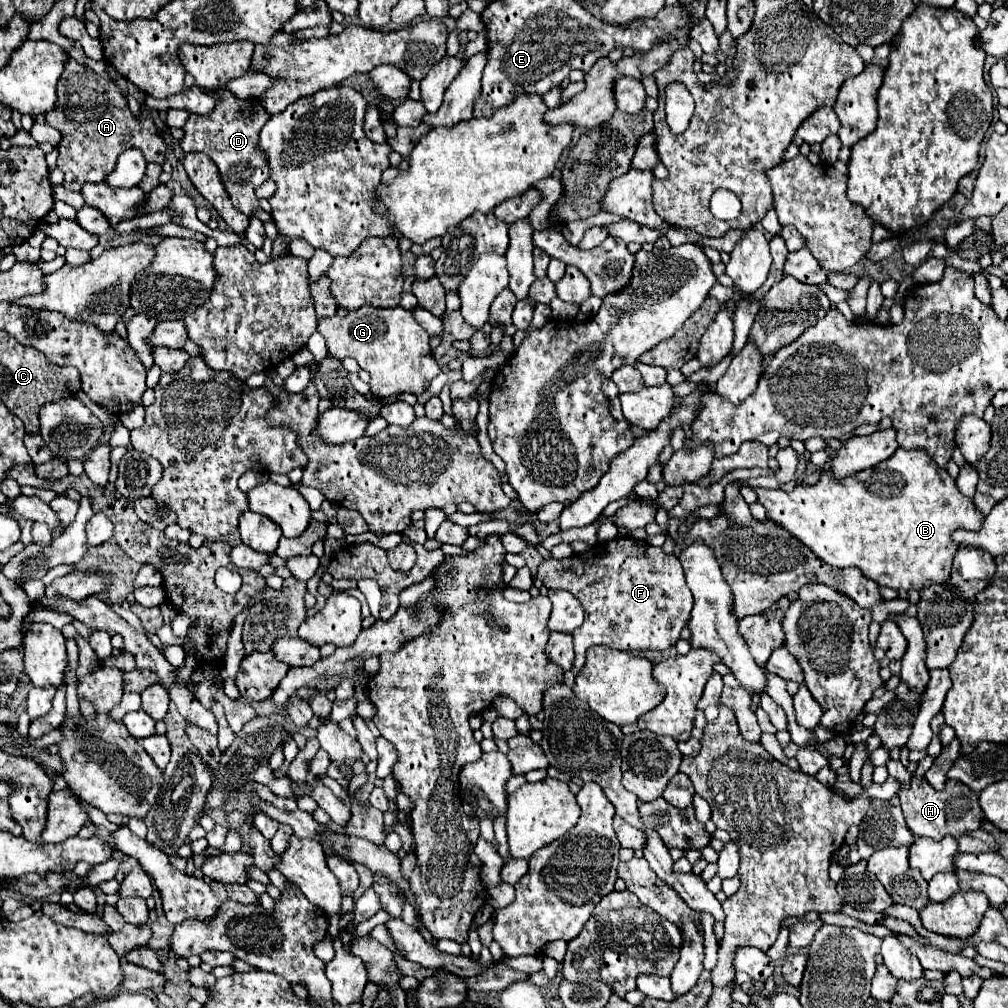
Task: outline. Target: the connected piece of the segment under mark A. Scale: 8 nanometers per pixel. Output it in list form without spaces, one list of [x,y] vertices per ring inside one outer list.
[[[69,59],[57,85],[57,97],[57,107],[45,113],[45,119],[63,135],[57,147],[57,167],[65,173],[65,189],[81,191],[83,183],[103,181],[113,171],[117,157],[129,147],[141,149],[149,163],[163,165],[165,143],[159,137],[153,119],[145,115],[141,115],[141,119],[133,117],[127,107],[127,99],[123,99],[111,79],[105,79],[75,59]]]

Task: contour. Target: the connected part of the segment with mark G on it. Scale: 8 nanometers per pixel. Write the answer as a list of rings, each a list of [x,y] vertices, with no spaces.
[[[363,305],[357,311],[349,311],[345,317],[333,315],[333,317],[327,317],[327,319],[319,319],[317,331],[325,337],[327,349],[333,357],[353,357],[359,363],[359,367],[371,375],[371,385],[369,387],[371,387],[373,397],[377,397],[377,399],[391,397],[391,395],[403,393],[403,391],[419,397],[425,391],[425,383],[431,381],[441,371],[437,361],[433,359],[427,331],[415,321],[413,311],[407,311],[403,307],[379,309],[379,307]]]

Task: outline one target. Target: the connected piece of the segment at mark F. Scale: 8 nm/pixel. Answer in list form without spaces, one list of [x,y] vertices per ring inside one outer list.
[[[617,537],[605,543],[597,543],[581,555],[571,555],[565,559],[543,559],[537,577],[547,589],[565,589],[573,593],[583,609],[585,621],[577,627],[573,635],[575,643],[575,667],[577,673],[585,665],[585,651],[593,645],[605,645],[617,651],[665,651],[681,639],[681,629],[689,621],[693,599],[685,583],[683,567],[675,555],[663,553],[661,547],[653,547],[647,541],[637,541],[633,537]]]

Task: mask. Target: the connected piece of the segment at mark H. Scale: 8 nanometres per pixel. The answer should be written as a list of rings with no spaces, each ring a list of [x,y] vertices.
[[[913,777],[911,789],[901,793],[901,809],[907,821],[907,827],[917,837],[931,837],[935,841],[943,839],[947,833],[959,839],[965,831],[973,831],[983,827],[985,817],[983,809],[979,805],[979,793],[969,791],[965,783],[947,779],[947,785],[943,791],[935,791],[925,777]]]

